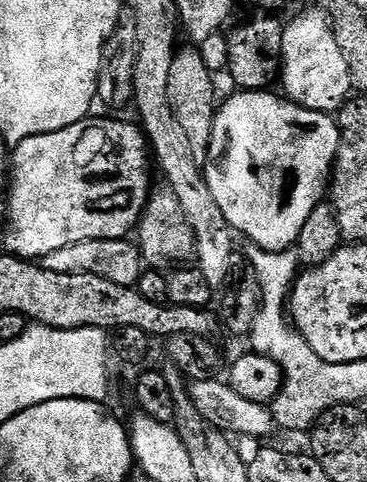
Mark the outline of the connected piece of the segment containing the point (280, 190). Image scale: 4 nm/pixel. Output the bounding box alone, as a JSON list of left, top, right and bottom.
[203,90,341,252]

